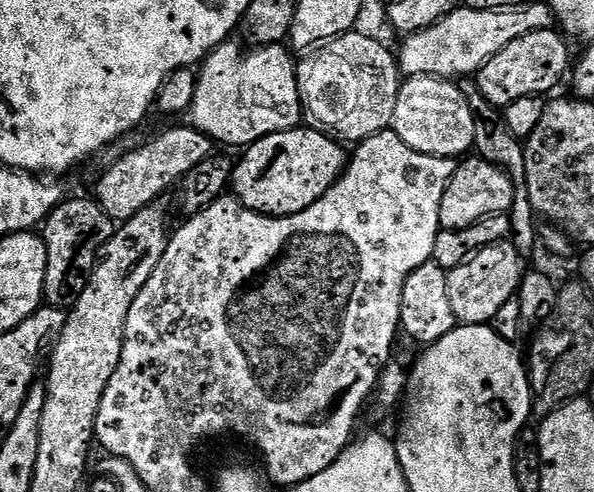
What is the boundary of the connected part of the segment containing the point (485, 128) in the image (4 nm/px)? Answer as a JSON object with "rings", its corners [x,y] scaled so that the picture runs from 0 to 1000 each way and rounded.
{"rings":[[[785,163],[776,169],[778,191],[788,203],[793,224],[798,226],[798,305],[803,319],[822,325],[842,339],[862,366],[865,376],[865,413],[859,425],[859,474],[867,504],[880,526],[892,528],[899,506],[909,500],[909,451],[896,423],[896,407],[889,407],[889,374],[882,358],[882,309],[886,307],[880,283],[870,280],[855,260],[850,230],[840,217],[830,215],[805,183],[805,169]]]}

